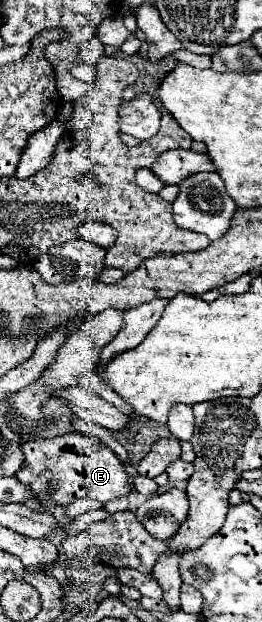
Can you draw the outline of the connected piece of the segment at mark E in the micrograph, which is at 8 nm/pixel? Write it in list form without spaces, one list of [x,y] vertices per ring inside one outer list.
[[[70,432],[48,440],[30,440],[22,446],[26,456],[18,480],[38,490],[38,500],[48,506],[66,506],[78,498],[90,496],[98,502],[108,502],[118,496],[130,494],[130,476],[124,470],[120,458],[98,438],[90,438],[84,432]]]

